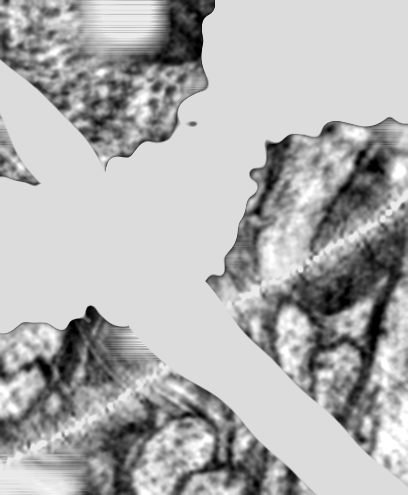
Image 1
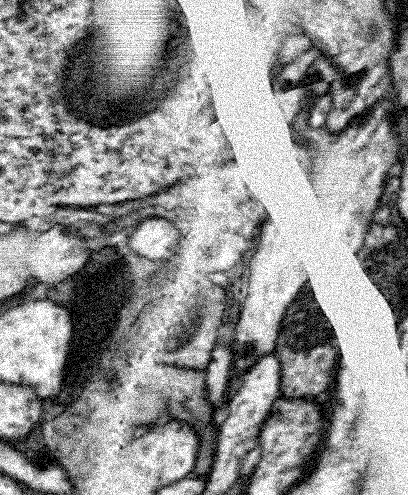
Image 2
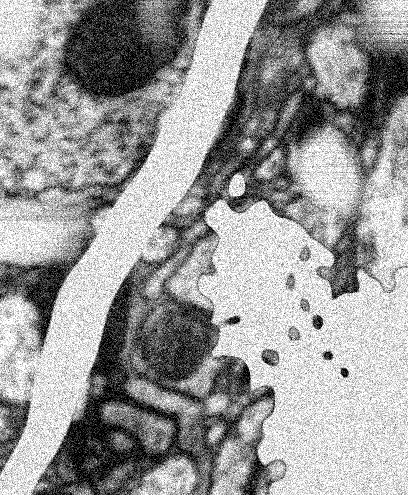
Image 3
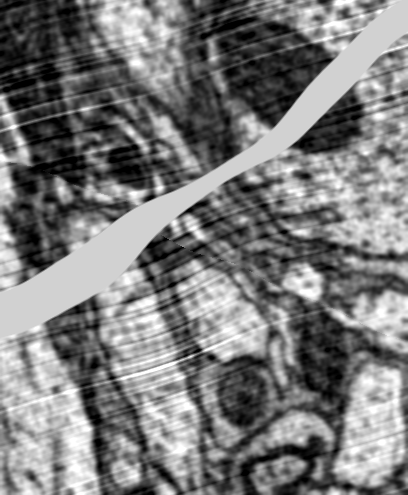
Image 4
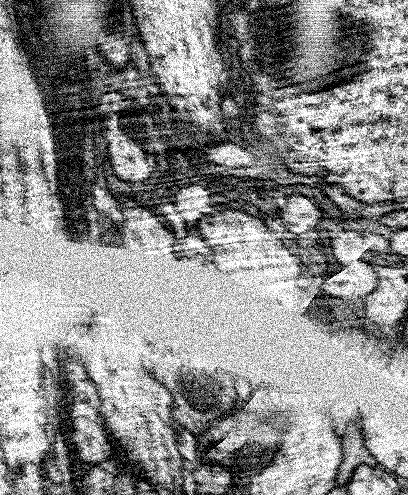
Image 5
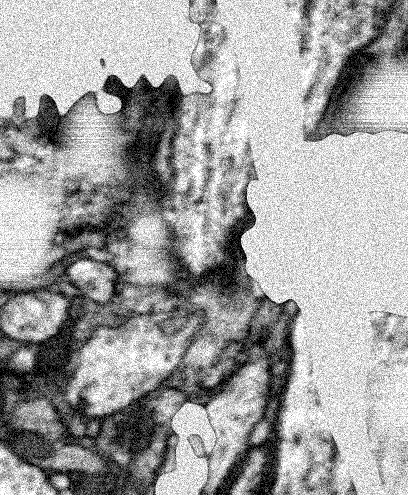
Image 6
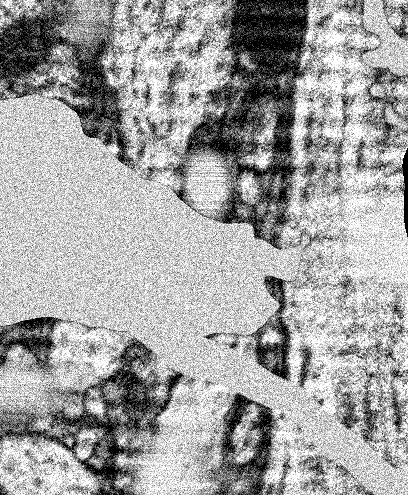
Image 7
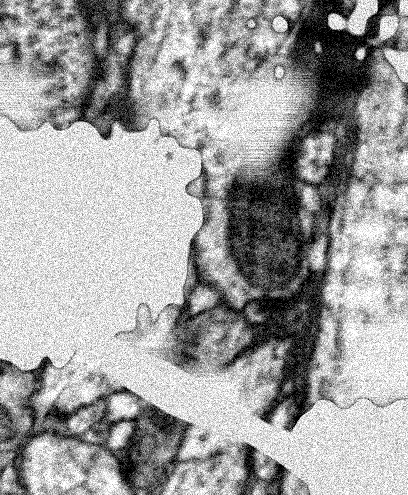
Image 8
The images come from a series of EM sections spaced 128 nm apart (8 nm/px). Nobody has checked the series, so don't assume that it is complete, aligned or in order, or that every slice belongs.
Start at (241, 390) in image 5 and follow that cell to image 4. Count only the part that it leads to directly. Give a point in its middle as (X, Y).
(276, 368)

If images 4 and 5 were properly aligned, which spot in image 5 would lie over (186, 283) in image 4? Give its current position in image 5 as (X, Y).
(201, 212)

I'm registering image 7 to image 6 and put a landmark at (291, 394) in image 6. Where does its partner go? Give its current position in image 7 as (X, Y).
(294, 286)

